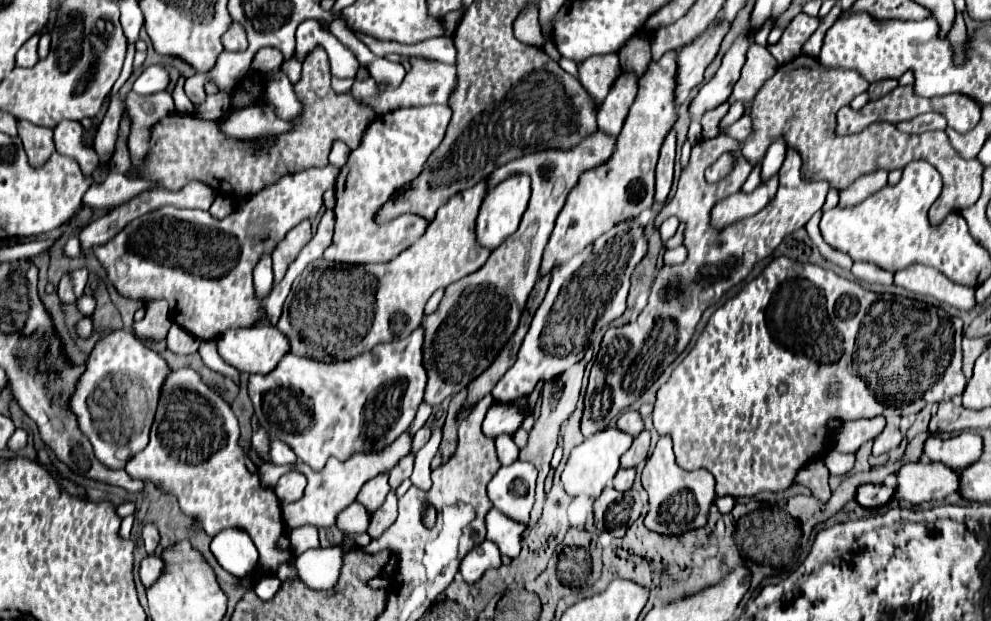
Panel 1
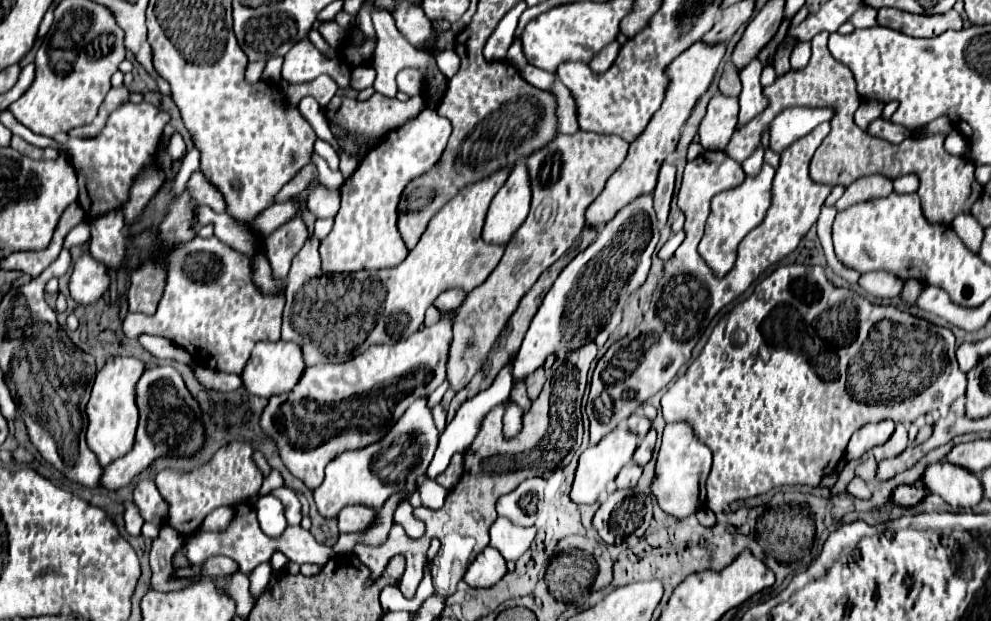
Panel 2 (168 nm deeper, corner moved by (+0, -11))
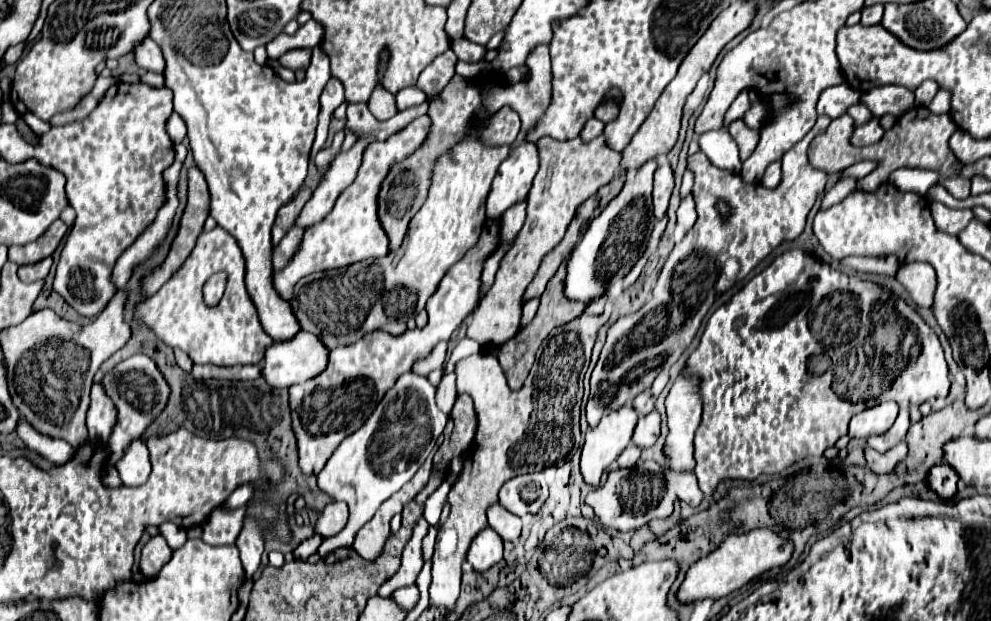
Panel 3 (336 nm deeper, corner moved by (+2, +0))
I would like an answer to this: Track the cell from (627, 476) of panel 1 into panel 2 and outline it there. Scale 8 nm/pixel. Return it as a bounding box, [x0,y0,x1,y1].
[615,463,641,489]

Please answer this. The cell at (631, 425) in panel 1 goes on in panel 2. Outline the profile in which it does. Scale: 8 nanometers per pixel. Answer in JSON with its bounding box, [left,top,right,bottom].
[629,409,651,439]

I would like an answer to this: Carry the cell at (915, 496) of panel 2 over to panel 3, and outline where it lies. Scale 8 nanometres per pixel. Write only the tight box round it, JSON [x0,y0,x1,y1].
[927,464,957,498]

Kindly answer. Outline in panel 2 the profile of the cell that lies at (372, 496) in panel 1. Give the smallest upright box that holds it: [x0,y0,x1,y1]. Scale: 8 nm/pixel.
[337,505,377,533]

